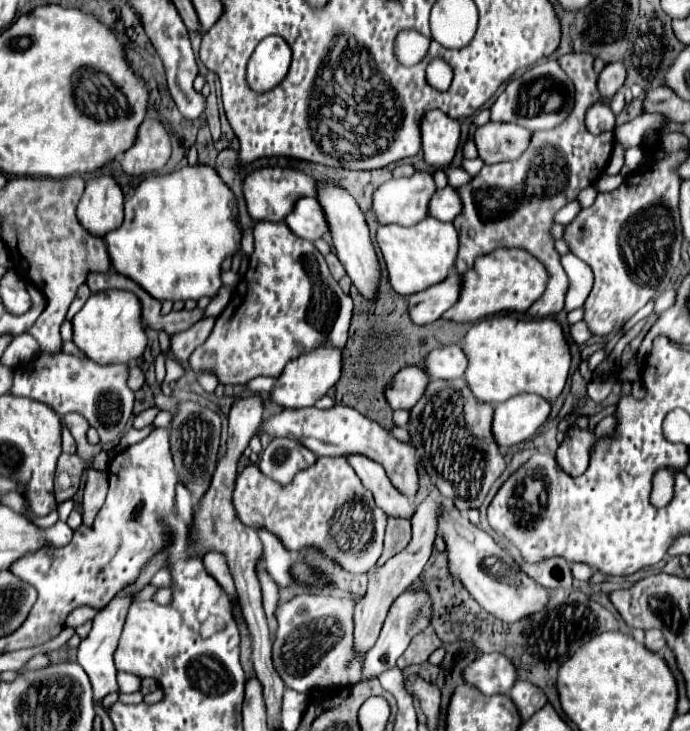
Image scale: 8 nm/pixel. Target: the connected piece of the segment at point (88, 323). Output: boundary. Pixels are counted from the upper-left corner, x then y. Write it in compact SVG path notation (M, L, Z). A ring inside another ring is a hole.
M107 291L93 293L83 309L73 317L73 343L95 363L115 365L137 361L145 347L147 335L141 321L139 299L127 291Z

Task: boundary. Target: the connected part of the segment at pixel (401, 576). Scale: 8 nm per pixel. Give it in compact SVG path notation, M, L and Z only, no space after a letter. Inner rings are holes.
M427 495L427 499L417 507L415 515L411 519L413 537L411 537L409 545L403 551L399 551L397 555L393 555L383 567L379 567L375 573L369 575L367 595L355 607L355 653L367 653L375 645L391 603L407 587L411 587L415 579L419 579L419 575L421 575L421 571L423 571L431 551L433 551L433 541L435 541L435 535L437 535L439 511L441 511L441 503L437 503L431 495Z

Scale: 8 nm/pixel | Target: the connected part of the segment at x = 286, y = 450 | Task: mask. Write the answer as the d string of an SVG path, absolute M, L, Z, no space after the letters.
M273 439L259 455L259 469L265 477L279 481L279 485L289 485L295 473L311 467L315 461L317 455L297 441Z

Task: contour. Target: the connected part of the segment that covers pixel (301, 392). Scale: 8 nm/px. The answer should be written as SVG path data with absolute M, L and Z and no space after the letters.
M319 347L311 353L305 353L303 357L297 357L295 361L287 363L287 369L279 375L275 387L273 387L273 401L283 405L285 409L299 409L299 407L311 407L317 399L327 395L327 391L339 381L341 377L341 349L331 347Z

